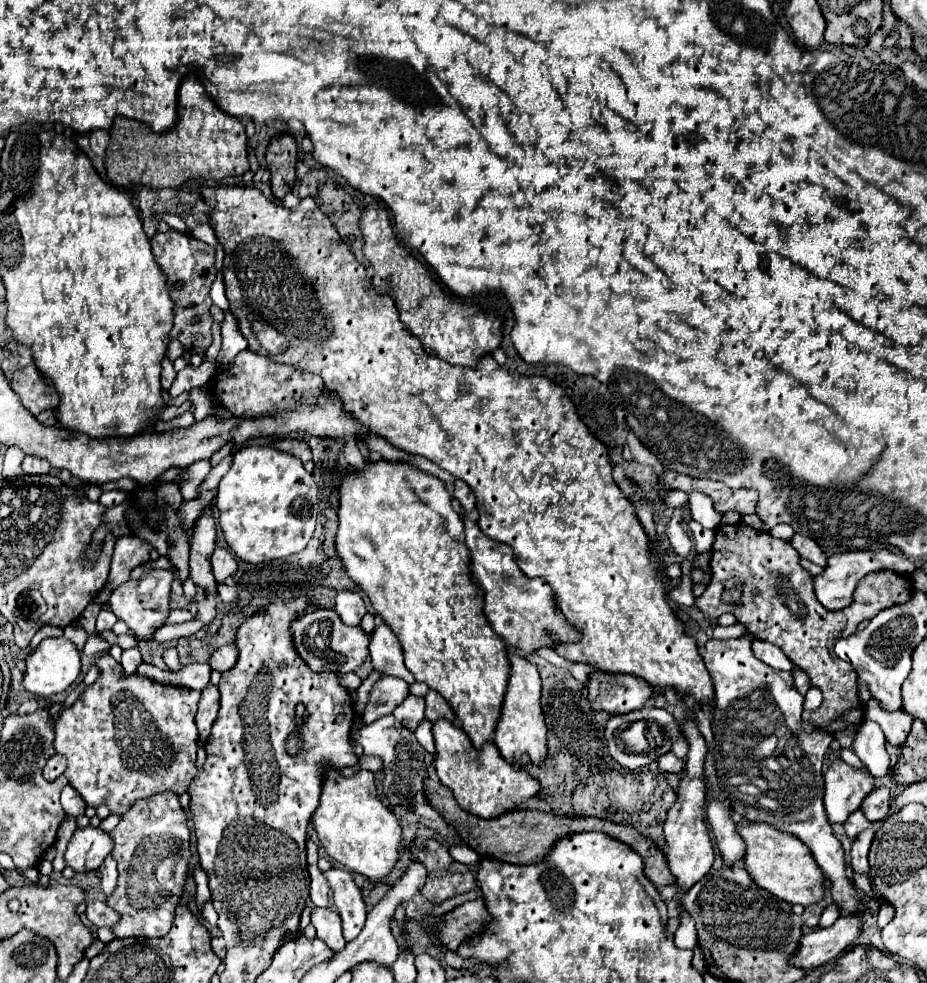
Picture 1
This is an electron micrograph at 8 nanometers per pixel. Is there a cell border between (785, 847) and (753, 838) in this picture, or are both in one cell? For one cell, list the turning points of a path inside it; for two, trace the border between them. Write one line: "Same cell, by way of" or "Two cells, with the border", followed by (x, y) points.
Same cell, by way of (761, 851), (752, 840)

